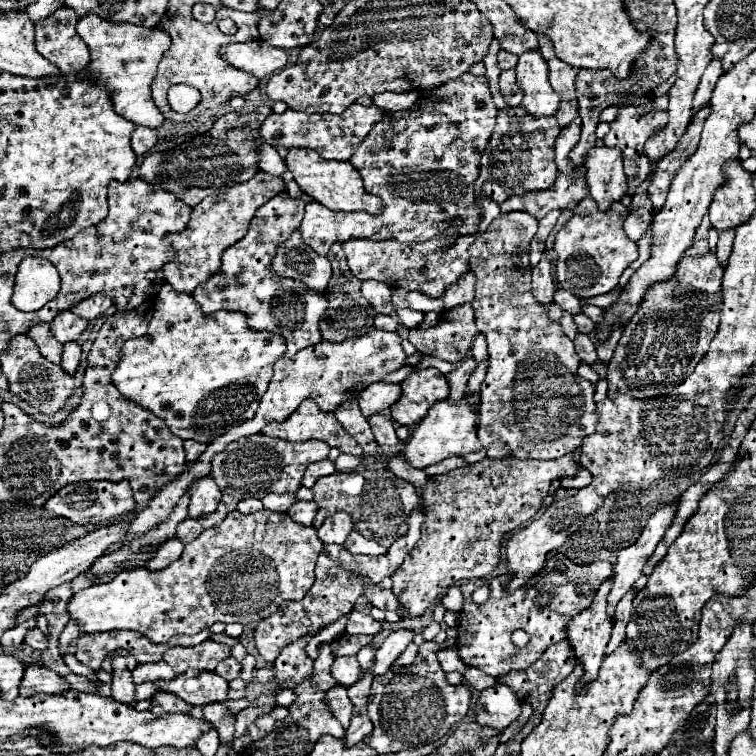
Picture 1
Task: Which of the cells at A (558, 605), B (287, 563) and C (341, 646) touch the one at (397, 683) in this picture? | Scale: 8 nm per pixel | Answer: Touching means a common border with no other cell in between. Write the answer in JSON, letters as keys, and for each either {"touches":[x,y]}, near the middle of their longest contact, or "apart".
{"A":{"touches":[457,636]},"B":"apart","C":"apart"}

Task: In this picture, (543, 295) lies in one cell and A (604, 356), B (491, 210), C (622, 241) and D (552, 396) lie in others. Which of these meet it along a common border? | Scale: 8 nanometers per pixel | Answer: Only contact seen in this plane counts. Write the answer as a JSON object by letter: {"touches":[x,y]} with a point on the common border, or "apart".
{"A":"apart","B":"apart","C":{"touches":[554,278]},"D":{"touches":[534,294]}}

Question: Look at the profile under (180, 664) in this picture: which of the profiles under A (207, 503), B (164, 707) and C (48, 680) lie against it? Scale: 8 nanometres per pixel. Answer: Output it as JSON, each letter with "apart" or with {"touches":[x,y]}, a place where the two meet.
{"A":"apart","B":"apart","C":"apart"}

